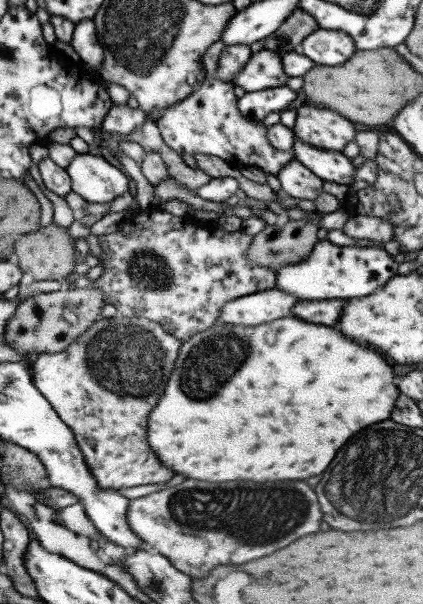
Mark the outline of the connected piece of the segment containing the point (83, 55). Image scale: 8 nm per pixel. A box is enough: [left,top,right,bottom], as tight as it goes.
[69,20,103,74]

